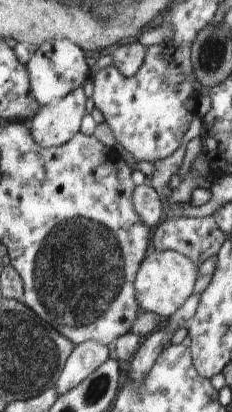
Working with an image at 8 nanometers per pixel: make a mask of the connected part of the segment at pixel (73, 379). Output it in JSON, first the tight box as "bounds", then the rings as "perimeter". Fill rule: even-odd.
{"bounds":[54,340,111,396],"perimeter":[[[86,340],[82,344],[76,344],[67,363],[54,385],[58,396],[74,389],[84,381],[90,373],[98,369],[111,355],[106,345]]]}

